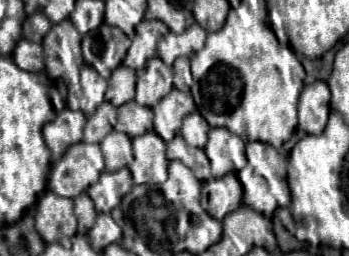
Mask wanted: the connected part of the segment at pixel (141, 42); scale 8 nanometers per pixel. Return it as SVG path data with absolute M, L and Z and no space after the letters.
M141 21L141 25L137 25L135 39L133 39L123 63L131 69L141 69L149 59L155 57L157 43L167 31L169 31L169 27L161 21Z

